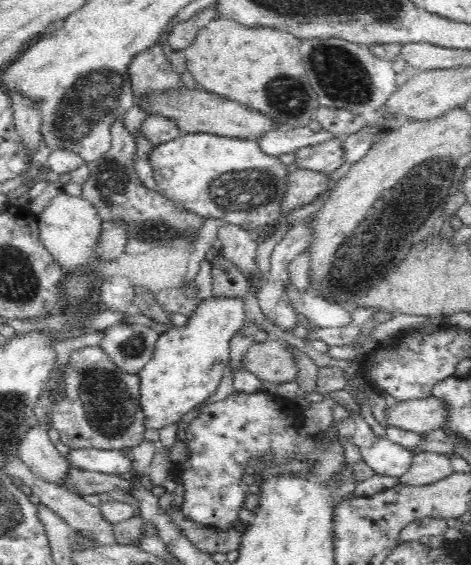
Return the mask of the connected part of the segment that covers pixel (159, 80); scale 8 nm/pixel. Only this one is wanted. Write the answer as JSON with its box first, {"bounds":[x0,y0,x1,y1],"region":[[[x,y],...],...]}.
{"bounds":[127,44,180,97],"region":[[[156,44],[145,47],[132,57],[127,65],[127,75],[135,97],[148,90],[180,87],[180,77],[168,63],[163,46]]]}

